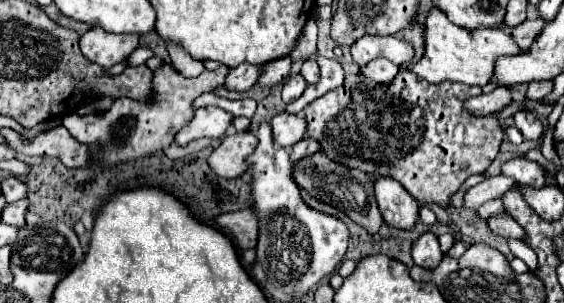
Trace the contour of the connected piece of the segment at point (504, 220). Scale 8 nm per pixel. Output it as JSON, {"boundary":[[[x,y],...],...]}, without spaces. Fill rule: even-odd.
{"boundary":[[[508,214],[494,216],[487,221],[489,232],[497,237],[525,240],[525,232],[521,226]]]}

